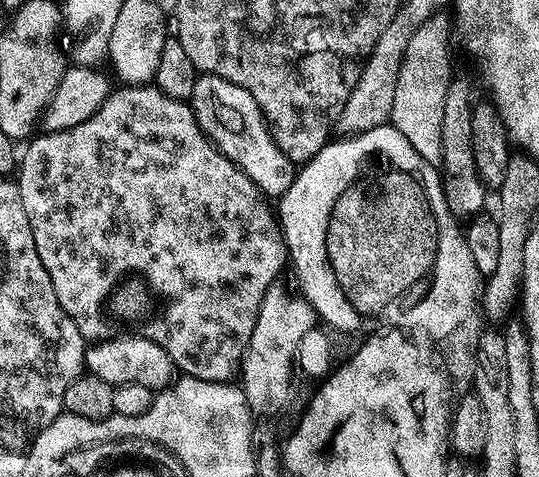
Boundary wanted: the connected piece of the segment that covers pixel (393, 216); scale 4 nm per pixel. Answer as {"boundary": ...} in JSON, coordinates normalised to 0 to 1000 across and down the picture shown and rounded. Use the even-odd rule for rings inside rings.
{"boundary":[[[735,354],[720,356],[714,367],[718,379],[711,388],[711,400],[703,409],[699,421],[688,426],[688,413],[673,421],[675,405],[670,396],[659,394],[657,386],[642,394],[640,400],[627,411],[625,426],[620,428],[618,442],[612,447],[610,468],[605,476],[605,535],[612,547],[614,566],[620,583],[625,585],[627,600],[633,602],[635,616],[647,631],[651,642],[659,646],[664,662],[681,665],[681,660],[699,660],[716,654],[724,644],[718,623],[735,633],[746,616],[753,616],[763,604],[751,593],[751,577],[748,577],[748,543],[751,543],[751,501],[748,501],[748,468],[751,455],[759,455],[763,463],[763,480],[770,476],[770,488],[796,488],[800,476],[800,459],[792,444],[800,438],[788,438],[787,421],[792,417],[787,409],[785,388],[779,386],[776,373],[764,369],[763,363],[744,361]]]}

